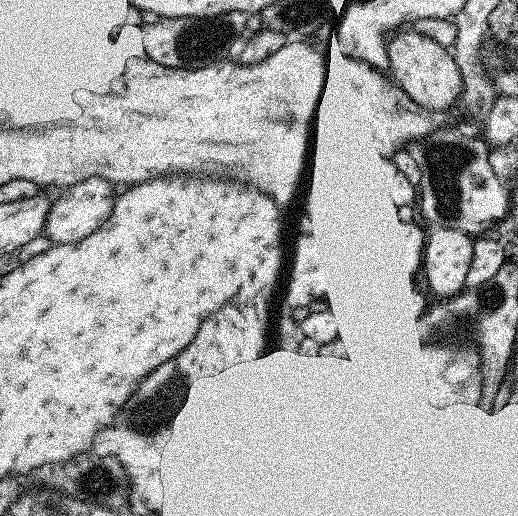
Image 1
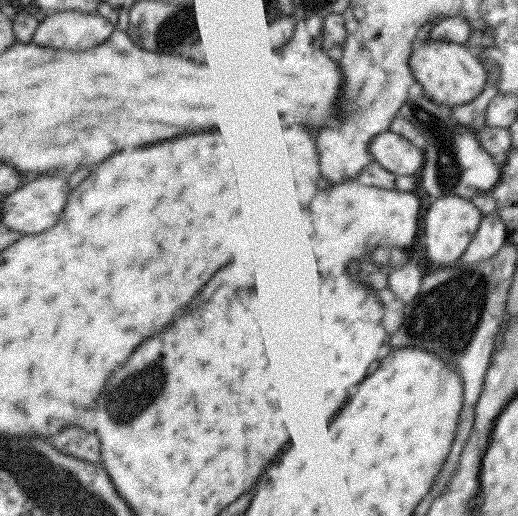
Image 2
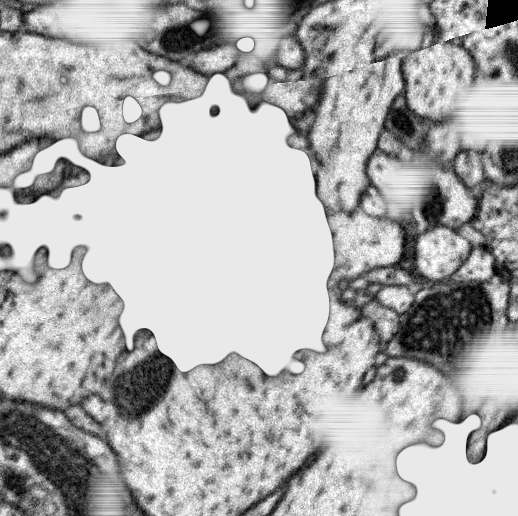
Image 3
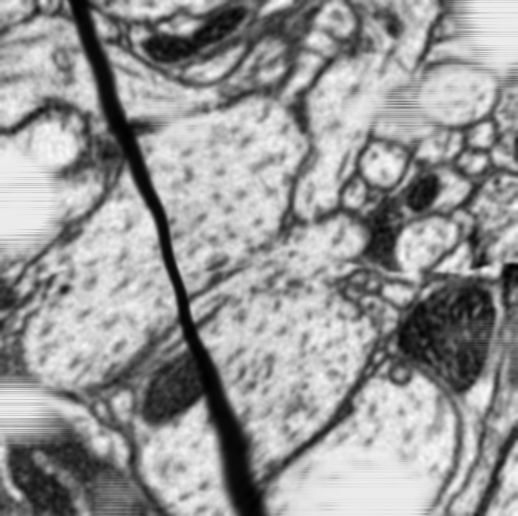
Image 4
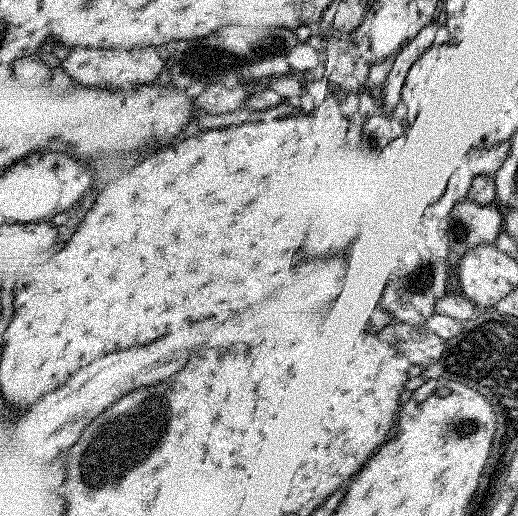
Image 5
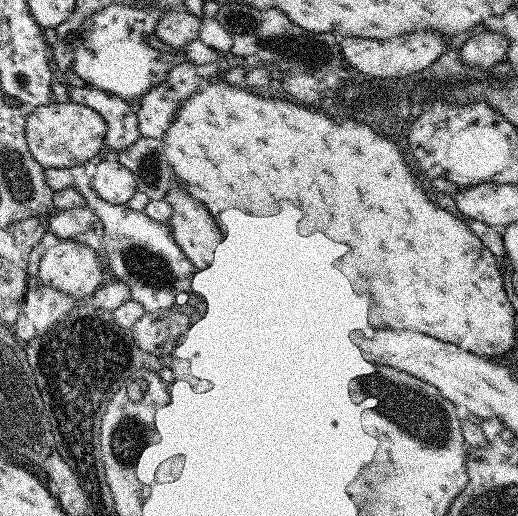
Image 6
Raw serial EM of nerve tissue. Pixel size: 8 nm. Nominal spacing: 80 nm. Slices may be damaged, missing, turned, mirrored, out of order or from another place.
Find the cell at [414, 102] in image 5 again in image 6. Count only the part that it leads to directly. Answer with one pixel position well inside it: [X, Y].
[64, 132]

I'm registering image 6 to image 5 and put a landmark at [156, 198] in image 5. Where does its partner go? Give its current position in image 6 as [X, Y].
[348, 166]

